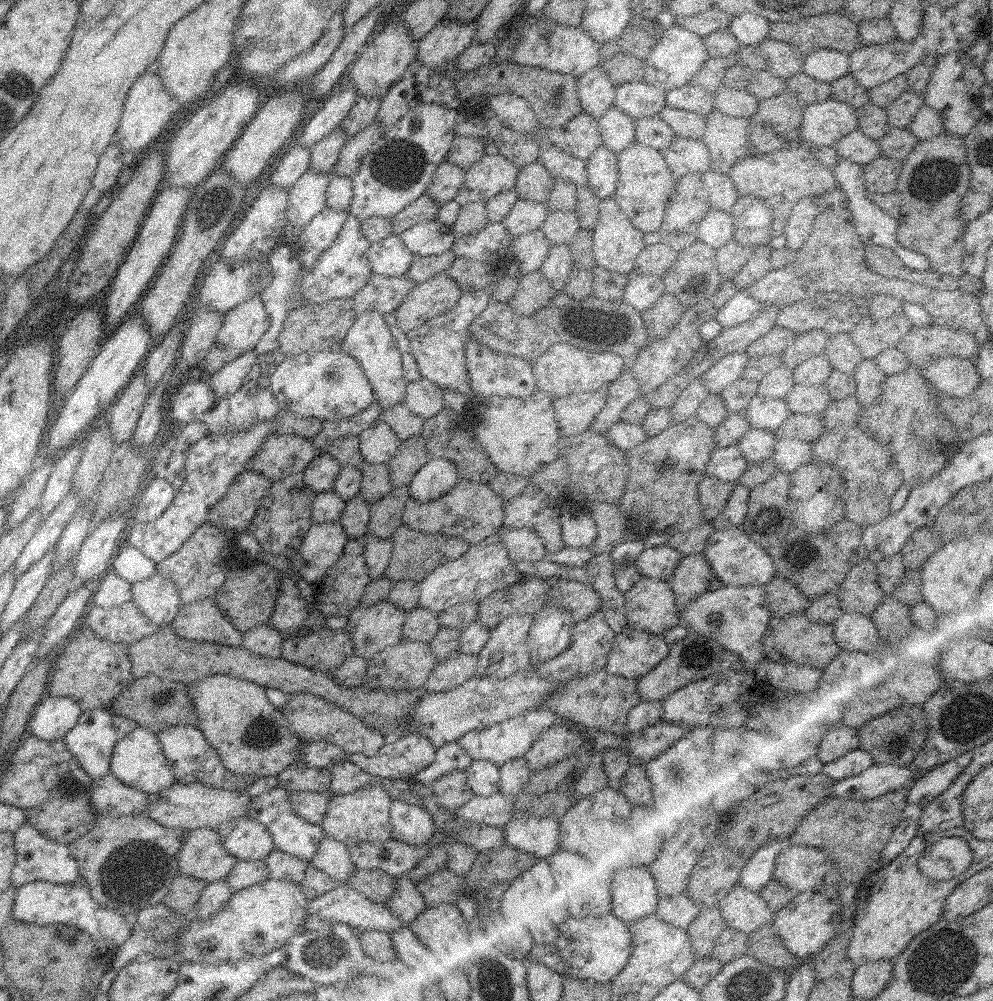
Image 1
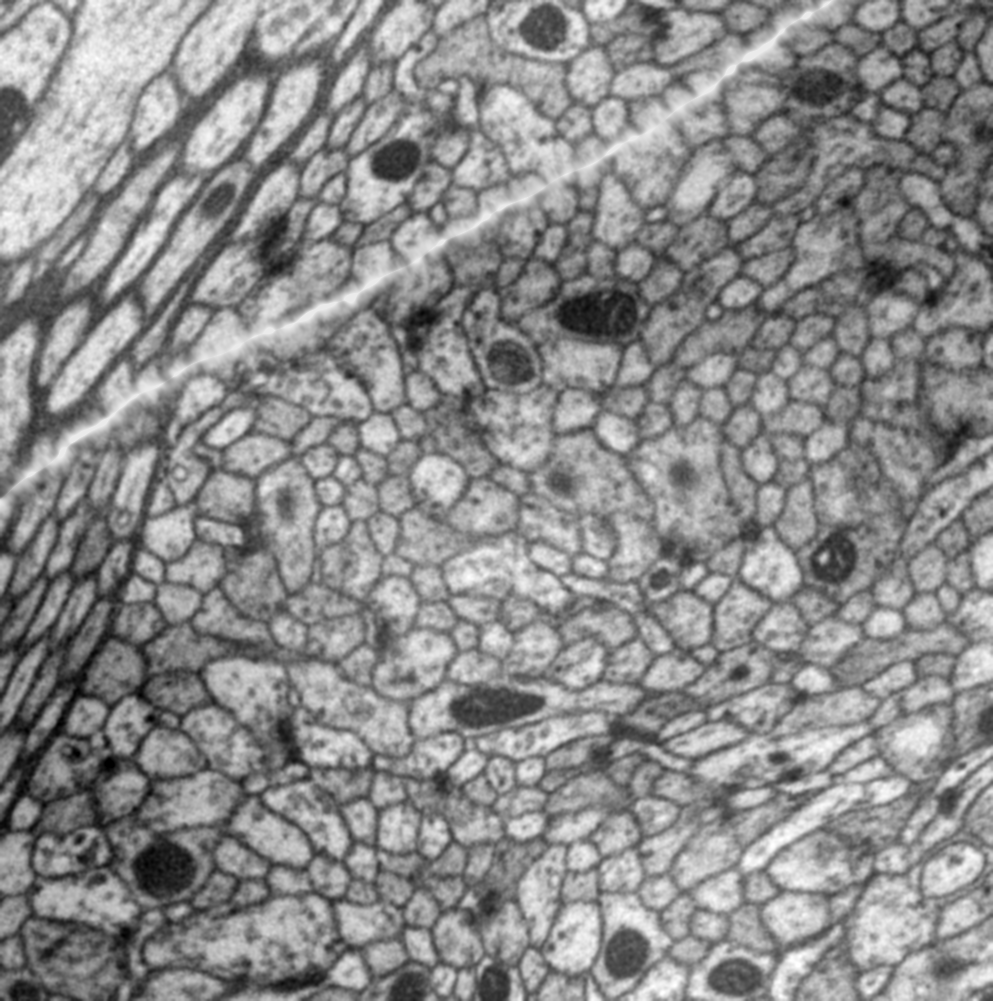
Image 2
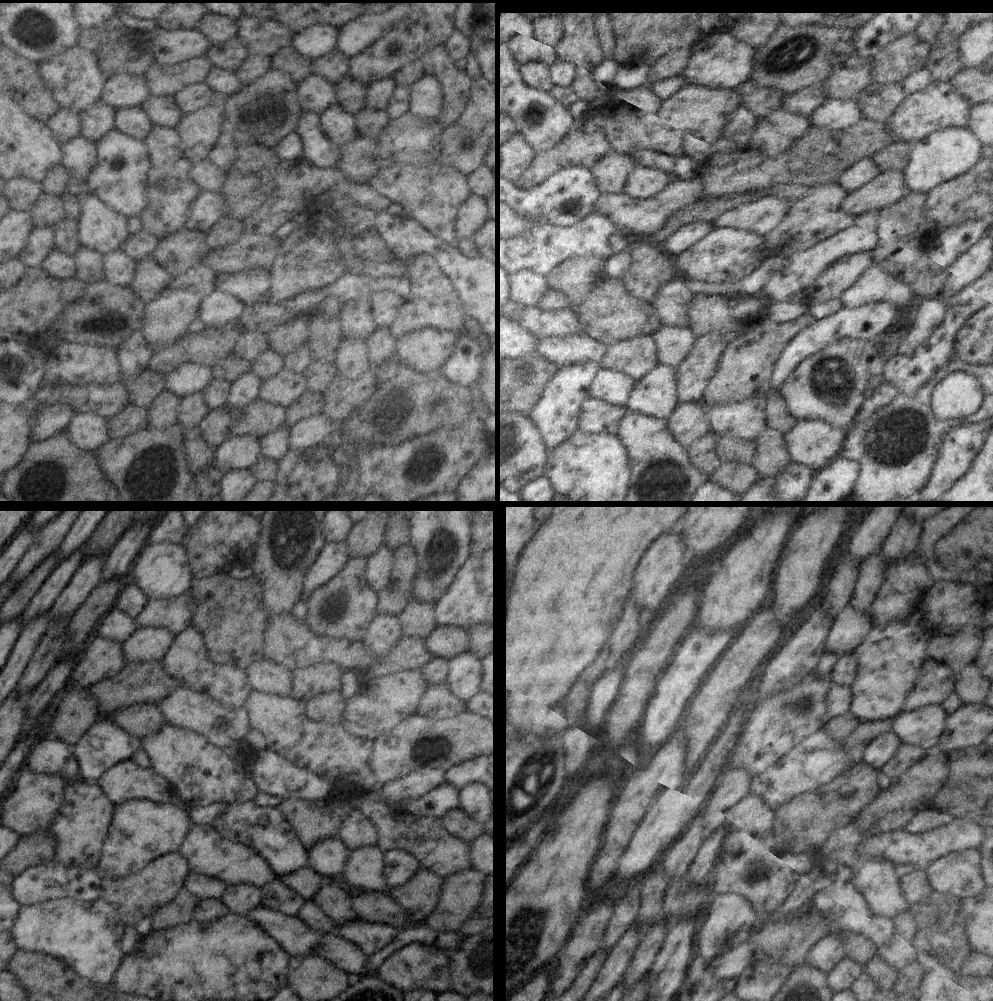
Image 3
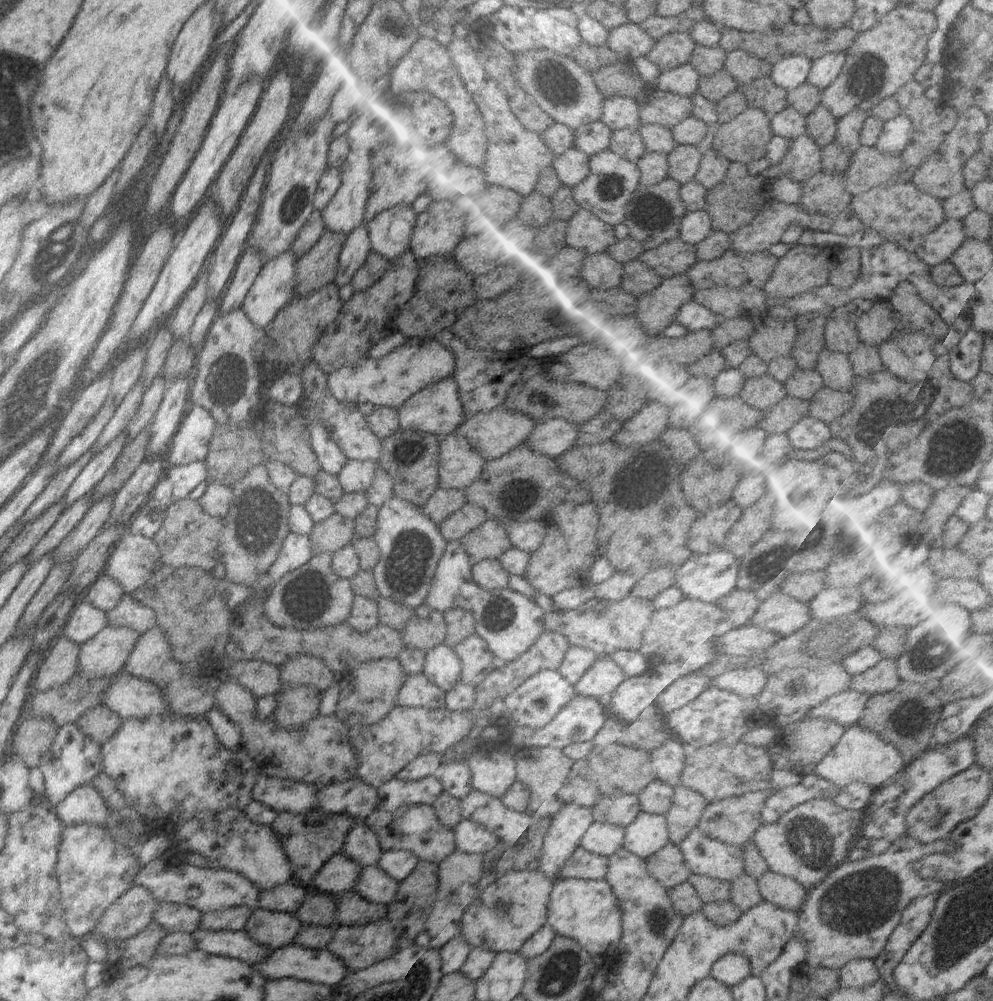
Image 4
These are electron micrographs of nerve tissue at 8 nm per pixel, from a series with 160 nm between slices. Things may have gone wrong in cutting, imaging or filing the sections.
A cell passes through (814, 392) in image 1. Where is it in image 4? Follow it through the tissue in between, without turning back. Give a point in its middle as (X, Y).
(760, 392)

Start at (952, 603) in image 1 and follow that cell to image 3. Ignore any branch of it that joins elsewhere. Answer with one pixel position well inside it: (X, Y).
(977, 44)

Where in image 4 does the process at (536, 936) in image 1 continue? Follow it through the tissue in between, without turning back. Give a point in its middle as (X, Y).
(568, 827)

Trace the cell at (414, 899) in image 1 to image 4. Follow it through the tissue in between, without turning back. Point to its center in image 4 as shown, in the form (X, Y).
(367, 945)

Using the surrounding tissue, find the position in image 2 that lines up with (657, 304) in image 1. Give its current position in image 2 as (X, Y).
(659, 287)

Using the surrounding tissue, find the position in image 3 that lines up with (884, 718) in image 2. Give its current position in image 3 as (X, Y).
(855, 212)

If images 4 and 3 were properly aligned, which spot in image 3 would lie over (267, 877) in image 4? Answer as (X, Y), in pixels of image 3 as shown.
(279, 855)

